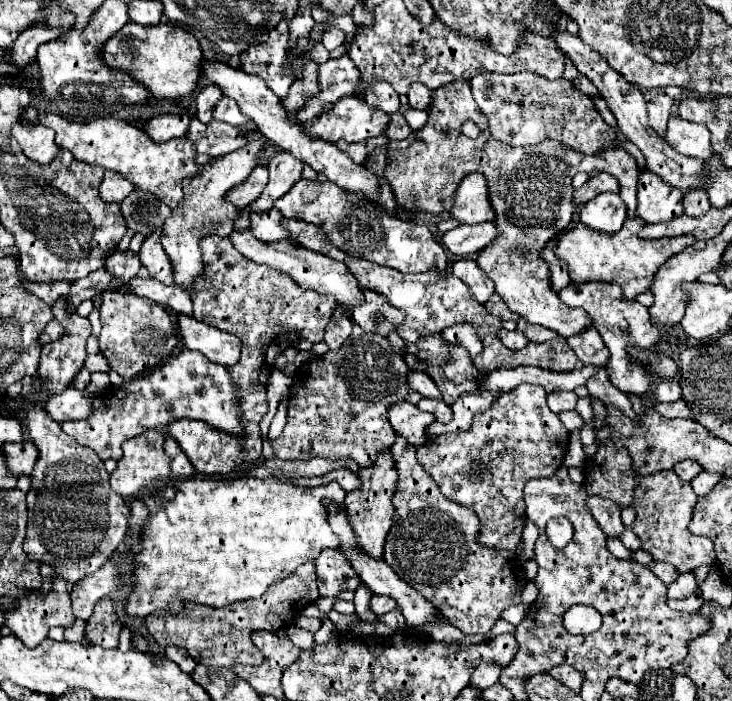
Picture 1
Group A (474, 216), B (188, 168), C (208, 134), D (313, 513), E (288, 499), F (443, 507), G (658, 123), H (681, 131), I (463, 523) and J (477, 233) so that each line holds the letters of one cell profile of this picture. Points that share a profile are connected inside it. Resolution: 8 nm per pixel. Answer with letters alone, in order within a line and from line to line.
A
B
C
D E
F I
G
H
J

